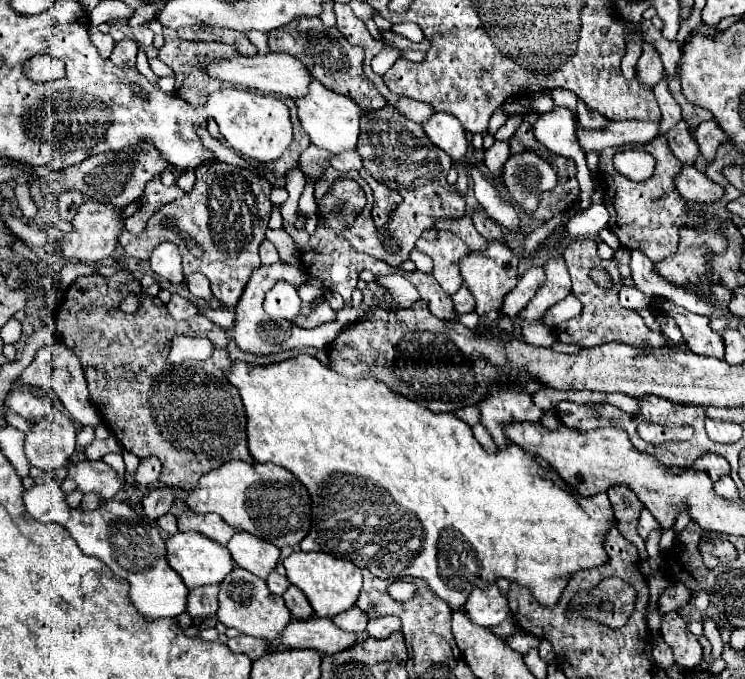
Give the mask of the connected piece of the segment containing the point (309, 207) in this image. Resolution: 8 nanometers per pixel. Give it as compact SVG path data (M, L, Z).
M310 179L307 180L298 203L298 213L305 217L305 212L317 212L314 197L314 182Z

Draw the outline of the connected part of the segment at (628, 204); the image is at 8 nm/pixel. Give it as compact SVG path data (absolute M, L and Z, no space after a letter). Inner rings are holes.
M659 135L657 139L641 145L623 145L619 149L607 147L605 151L599 153L599 173L605 181L605 207L609 209L609 229L619 237L621 245L627 249L637 249L641 253L645 253L653 263L663 261L665 257L673 255L677 251L677 231L683 225L693 225L699 221L697 215L693 215L685 203L685 199L677 193L673 179L675 175L681 171L681 161L671 153L667 137ZM627 147L635 147L635 149L643 149L649 155L653 155L655 159L655 171L649 179L645 181L631 181L627 177L623 177L619 171L615 171L613 167L613 155L621 149Z

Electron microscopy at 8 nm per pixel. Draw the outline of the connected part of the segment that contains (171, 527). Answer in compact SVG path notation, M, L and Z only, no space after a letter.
M173 513L161 515L161 517L157 519L157 523L159 523L159 527L161 527L165 533L169 533L169 535L175 535L175 533L177 533L177 517L175 517Z

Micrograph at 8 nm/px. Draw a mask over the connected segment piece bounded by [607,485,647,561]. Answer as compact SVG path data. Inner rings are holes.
M615 485L609 487L609 499L613 503L615 509L615 521L617 521L617 529L619 533L629 539L637 551L639 551L639 559L647 559L647 551L645 551L645 541L641 541L639 533L637 533L637 519L641 513L641 501L635 497L635 493L627 487L627 485Z

